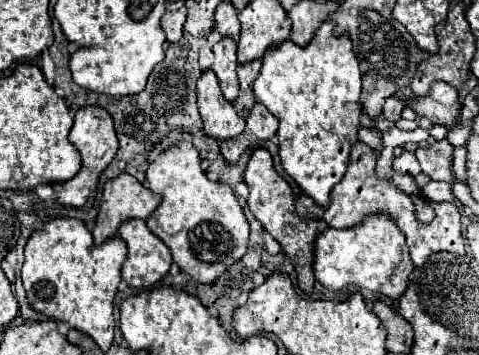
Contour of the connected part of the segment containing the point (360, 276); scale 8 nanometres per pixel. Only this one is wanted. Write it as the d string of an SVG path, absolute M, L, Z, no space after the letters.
M370 215L354 229L326 229L316 241L314 275L334 293L362 287L388 299L398 299L406 291L412 269L406 239L396 223L392 223L386 215Z

